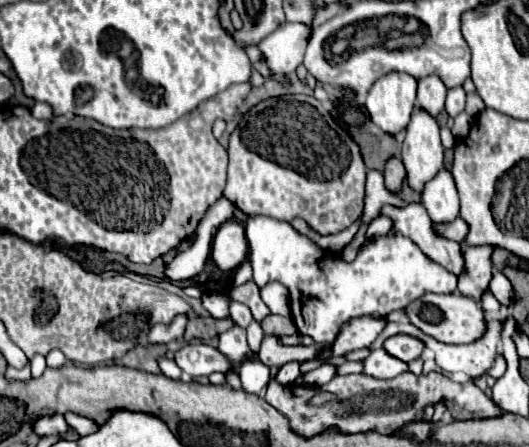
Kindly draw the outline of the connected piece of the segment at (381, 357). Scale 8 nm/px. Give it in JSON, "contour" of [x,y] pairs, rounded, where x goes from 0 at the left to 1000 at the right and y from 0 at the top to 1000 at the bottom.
{"contour":[[[707,781],[688,803],[688,834],[715,848],[741,848],[764,830],[771,830],[771,817],[752,799],[741,799],[737,790],[730,790],[726,781]]]}

